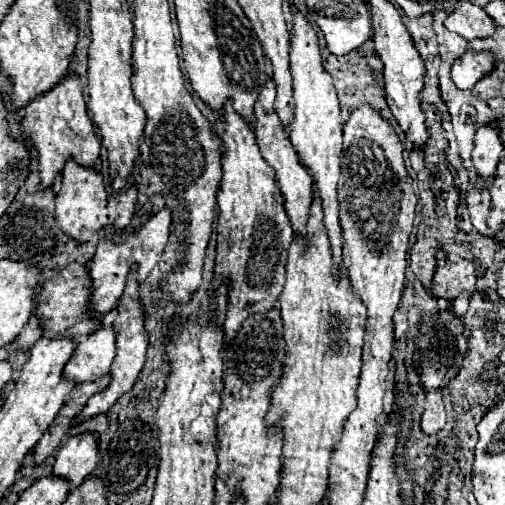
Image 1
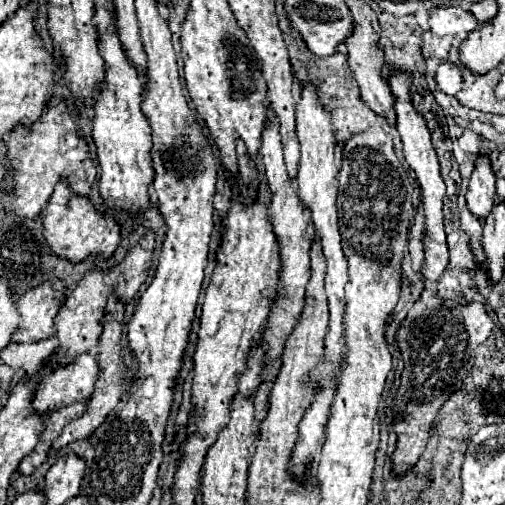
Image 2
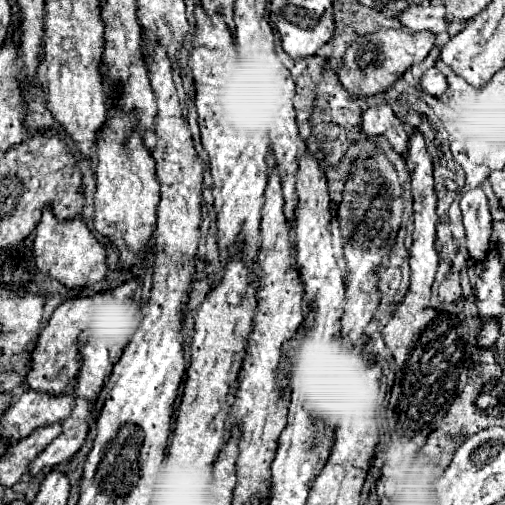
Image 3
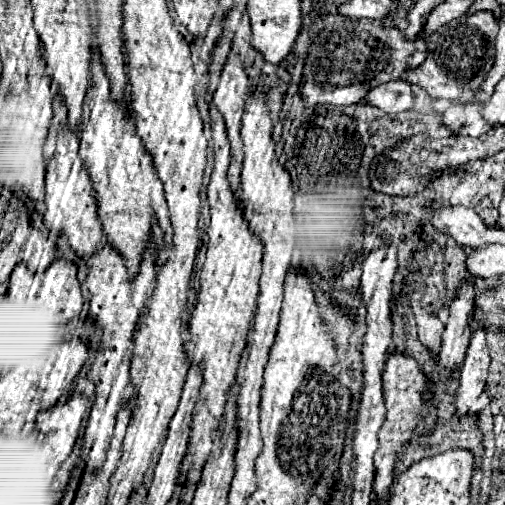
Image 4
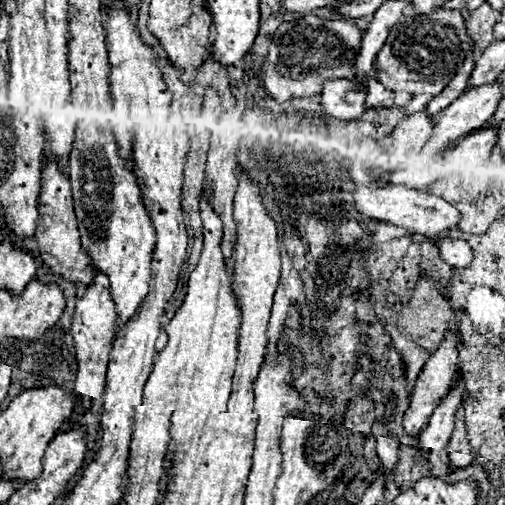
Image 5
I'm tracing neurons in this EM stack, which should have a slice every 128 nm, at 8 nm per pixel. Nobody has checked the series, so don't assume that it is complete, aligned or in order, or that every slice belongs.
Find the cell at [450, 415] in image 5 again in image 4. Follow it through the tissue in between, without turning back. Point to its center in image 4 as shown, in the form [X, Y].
[472, 378]

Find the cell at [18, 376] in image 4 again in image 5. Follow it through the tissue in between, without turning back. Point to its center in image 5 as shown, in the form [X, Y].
[19, 437]

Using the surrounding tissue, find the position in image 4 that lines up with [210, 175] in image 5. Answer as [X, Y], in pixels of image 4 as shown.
[217, 177]

